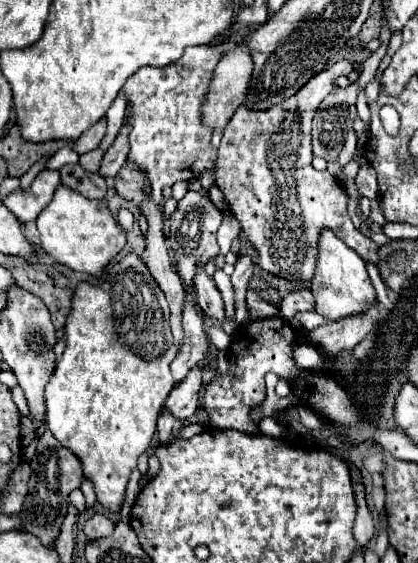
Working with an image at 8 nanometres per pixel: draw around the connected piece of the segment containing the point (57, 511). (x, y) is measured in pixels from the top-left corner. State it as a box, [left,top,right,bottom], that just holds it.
[19,429,83,545]

